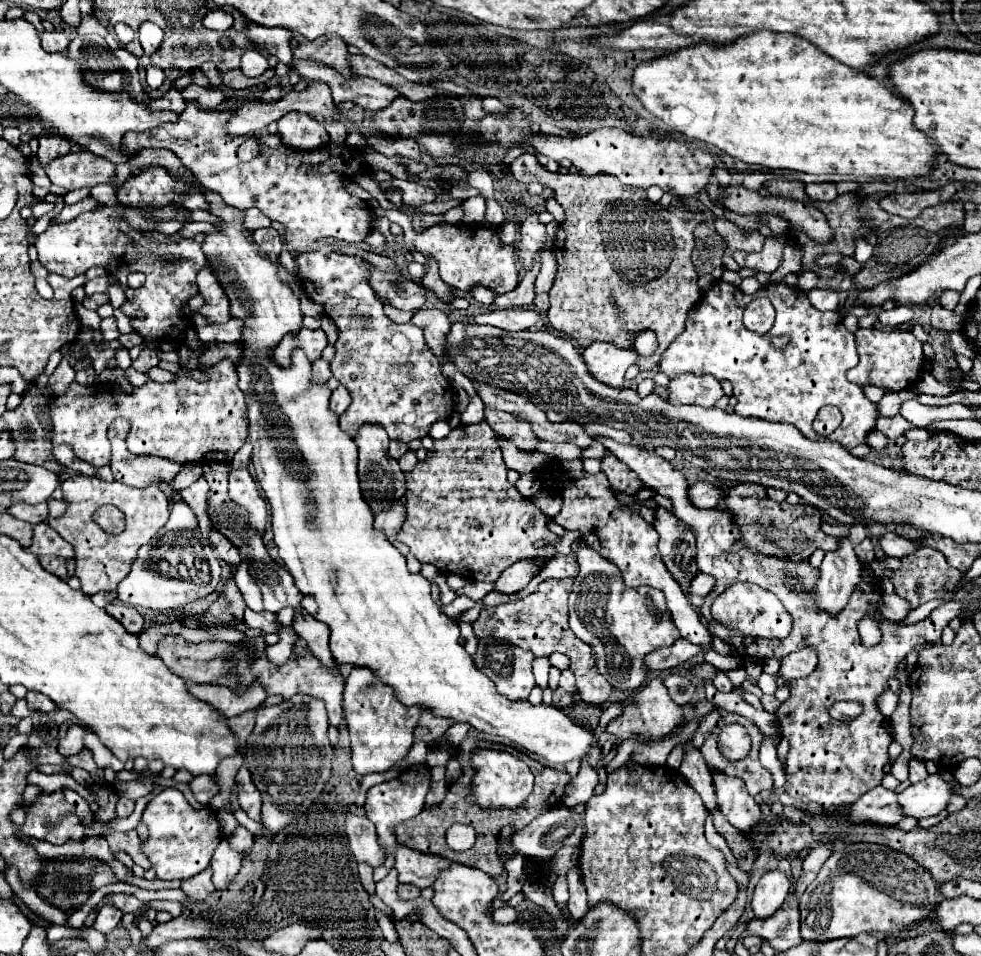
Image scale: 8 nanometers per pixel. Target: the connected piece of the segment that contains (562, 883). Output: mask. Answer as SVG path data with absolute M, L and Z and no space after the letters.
M557 877L555 885L553 885L553 897L557 901L557 905L565 905L569 899L569 891L567 891L567 879L565 877Z

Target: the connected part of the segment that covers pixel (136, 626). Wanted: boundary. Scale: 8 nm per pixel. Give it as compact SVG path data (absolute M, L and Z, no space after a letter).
M109 603L109 605L105 605L105 611L111 617L115 617L129 633L141 633L143 617L137 613L137 609L121 605L121 603Z

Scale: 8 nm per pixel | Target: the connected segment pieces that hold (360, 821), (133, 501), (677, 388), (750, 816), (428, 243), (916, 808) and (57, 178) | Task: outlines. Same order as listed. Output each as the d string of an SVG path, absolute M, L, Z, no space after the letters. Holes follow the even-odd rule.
M347 815L347 839L349 847L357 859L357 863L367 863L373 869L381 867L385 863L387 851L381 847L375 825L367 817L355 817Z
M81 473L65 479L61 483L63 499L67 501L67 511L59 519L49 519L49 525L67 541L73 545L75 551L75 575L81 581L81 589L87 595L93 595L97 591L115 591L117 583L129 573L131 561L137 555L137 549L151 541L151 537L157 535L157 531L167 523L169 519L169 501L165 493L157 487L145 487L135 489L119 481L103 481L99 477L85 477ZM101 505L115 505L125 513L127 527L119 535L105 533L95 521L93 513Z
M681 375L671 379L669 387L669 401L689 403L689 405L701 405L701 407L713 407L721 397L723 389L721 383L713 375Z
M711 769L711 777L719 811L733 827L737 827L739 831L751 831L757 823L761 823L761 809L745 789L743 779L729 777L727 773L717 769Z
M377 209L377 215L387 215L389 221L399 223L403 227L405 233L405 248L412 253L414 250L421 253L431 253L435 255L437 263L439 263L439 275L441 279L461 291L469 291L475 283L485 285L487 289L491 289L493 293L507 293L511 289L517 287L519 283L519 269L517 269L517 249L515 245L505 245L501 241L501 237L497 237L501 233L501 227L511 223L511 221L503 221L499 227L491 227L491 235L493 237L485 237L485 229L483 231L467 231L467 233L453 233L453 225L449 223L439 223L431 229L427 229L425 233L415 233L411 225L411 219L407 219L401 211L397 209Z
M931 773L927 779L901 791L897 803L903 807L905 815L913 815L917 819L931 817L947 807L949 799L957 793L957 787L957 779L945 781L939 773Z
M77 151L51 159L45 173L53 185L73 191L85 185L93 187L97 183L109 183L109 179L115 175L115 163L93 155L91 151Z

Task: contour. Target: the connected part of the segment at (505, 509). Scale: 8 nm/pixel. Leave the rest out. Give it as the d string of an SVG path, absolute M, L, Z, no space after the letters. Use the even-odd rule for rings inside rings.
M487 422L479 425L461 425L453 429L445 438L435 441L433 453L429 453L425 463L417 463L407 479L407 519L397 535L397 541L405 543L411 553L421 563L433 563L439 571L457 573L469 581L485 581L493 583L501 571L509 565L527 559L529 555L539 555L547 561L557 555L555 543L559 537L549 531L549 517L541 513L533 501L527 501L517 493L517 489L507 481L507 467L501 457L501 449L497 445L495 433ZM543 539L545 545L535 547L535 542Z

